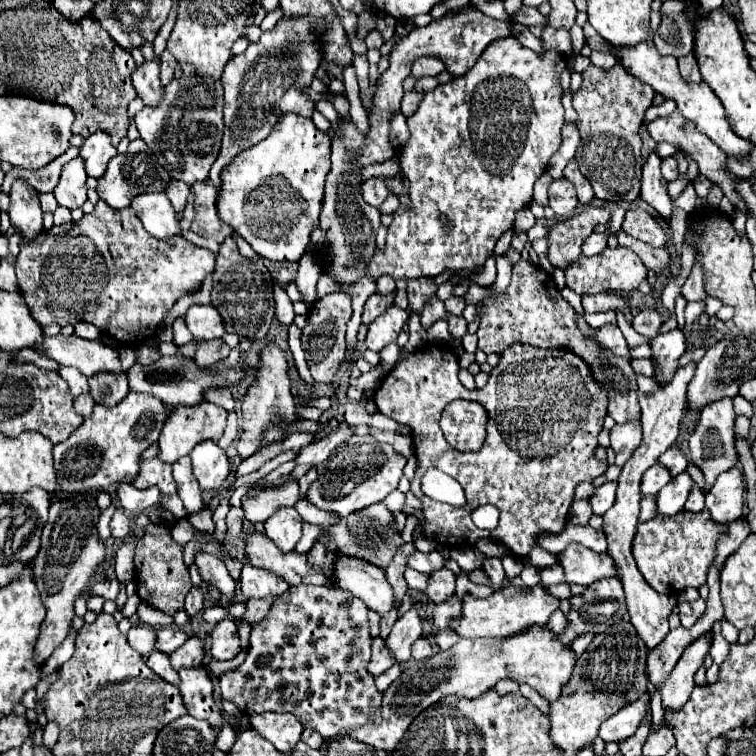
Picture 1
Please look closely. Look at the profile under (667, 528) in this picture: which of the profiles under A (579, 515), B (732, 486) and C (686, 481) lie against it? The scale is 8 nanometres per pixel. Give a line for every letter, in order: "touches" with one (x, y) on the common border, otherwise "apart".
A: apart
B: touches (712, 518)
C: touches (670, 515)

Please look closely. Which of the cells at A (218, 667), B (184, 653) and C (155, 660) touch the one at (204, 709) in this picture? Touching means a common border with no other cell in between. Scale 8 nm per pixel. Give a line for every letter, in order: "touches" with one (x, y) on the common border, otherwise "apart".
A: touches (209, 673)
B: touches (189, 667)
C: touches (178, 677)

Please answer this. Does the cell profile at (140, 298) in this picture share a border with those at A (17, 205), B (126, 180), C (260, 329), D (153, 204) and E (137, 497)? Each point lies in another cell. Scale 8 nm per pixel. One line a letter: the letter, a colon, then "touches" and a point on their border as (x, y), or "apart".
A: touches (33, 239)
B: touches (114, 208)
C: touches (214, 265)
D: touches (148, 232)
E: apart

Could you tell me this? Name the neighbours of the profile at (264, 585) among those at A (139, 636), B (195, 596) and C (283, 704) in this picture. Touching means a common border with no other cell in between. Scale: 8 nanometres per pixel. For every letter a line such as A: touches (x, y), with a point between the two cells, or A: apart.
A: apart
B: apart
C: touches (283, 593)

